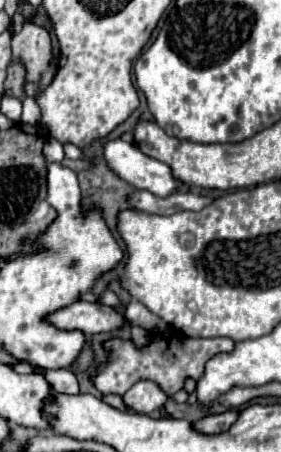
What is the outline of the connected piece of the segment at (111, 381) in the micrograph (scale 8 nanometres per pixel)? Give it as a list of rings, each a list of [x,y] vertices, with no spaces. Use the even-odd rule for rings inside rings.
[[[168,328],[162,334],[152,334],[150,344],[142,350],[136,348],[134,342],[126,342],[118,338],[106,342],[106,348],[110,350],[112,360],[106,366],[100,366],[92,378],[94,386],[102,394],[124,396],[134,382],[148,378],[148,380],[154,380],[168,396],[174,396],[184,386],[186,376],[194,380],[202,376],[206,362],[214,358],[214,354],[230,354],[230,350],[234,350],[234,340],[230,338],[180,338],[178,330]]]

